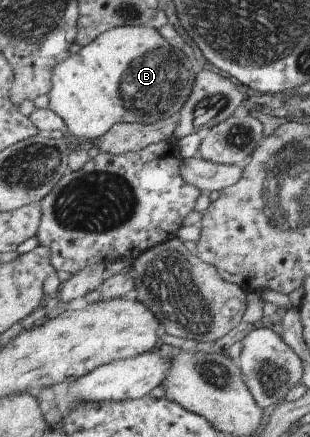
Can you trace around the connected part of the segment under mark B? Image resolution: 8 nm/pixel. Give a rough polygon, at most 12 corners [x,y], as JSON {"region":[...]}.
{"region":[[152,26],[103,32],[53,70],[72,136],[180,114],[191,58]]}

